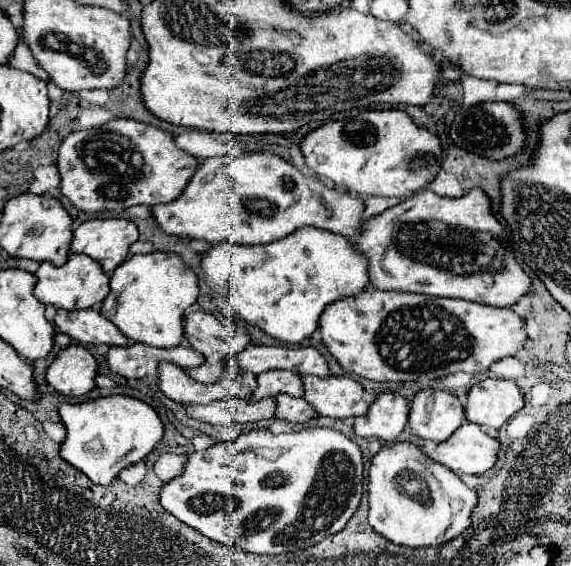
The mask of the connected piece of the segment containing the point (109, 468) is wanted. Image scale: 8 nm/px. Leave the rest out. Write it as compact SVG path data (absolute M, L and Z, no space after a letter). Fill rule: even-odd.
M108 395L84 403L60 403L58 413L66 427L60 457L98 485L110 485L124 467L142 461L164 435L158 413L150 405L126 395Z

